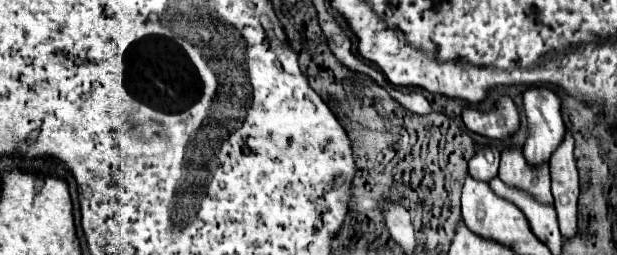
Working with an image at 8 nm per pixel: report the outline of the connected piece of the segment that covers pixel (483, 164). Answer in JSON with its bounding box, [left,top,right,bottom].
[469,146,499,182]

